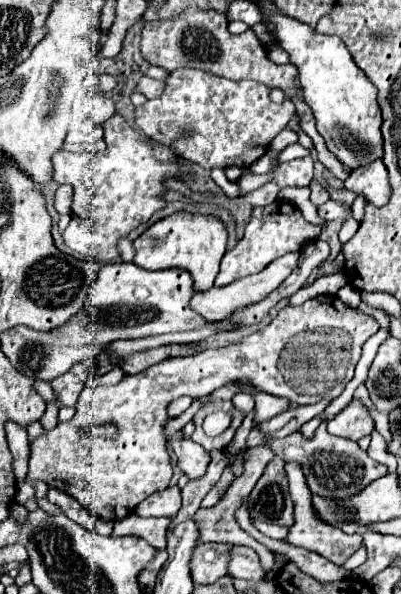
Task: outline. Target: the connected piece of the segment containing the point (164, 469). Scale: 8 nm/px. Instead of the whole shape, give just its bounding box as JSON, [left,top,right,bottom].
[28,295,380,521]

